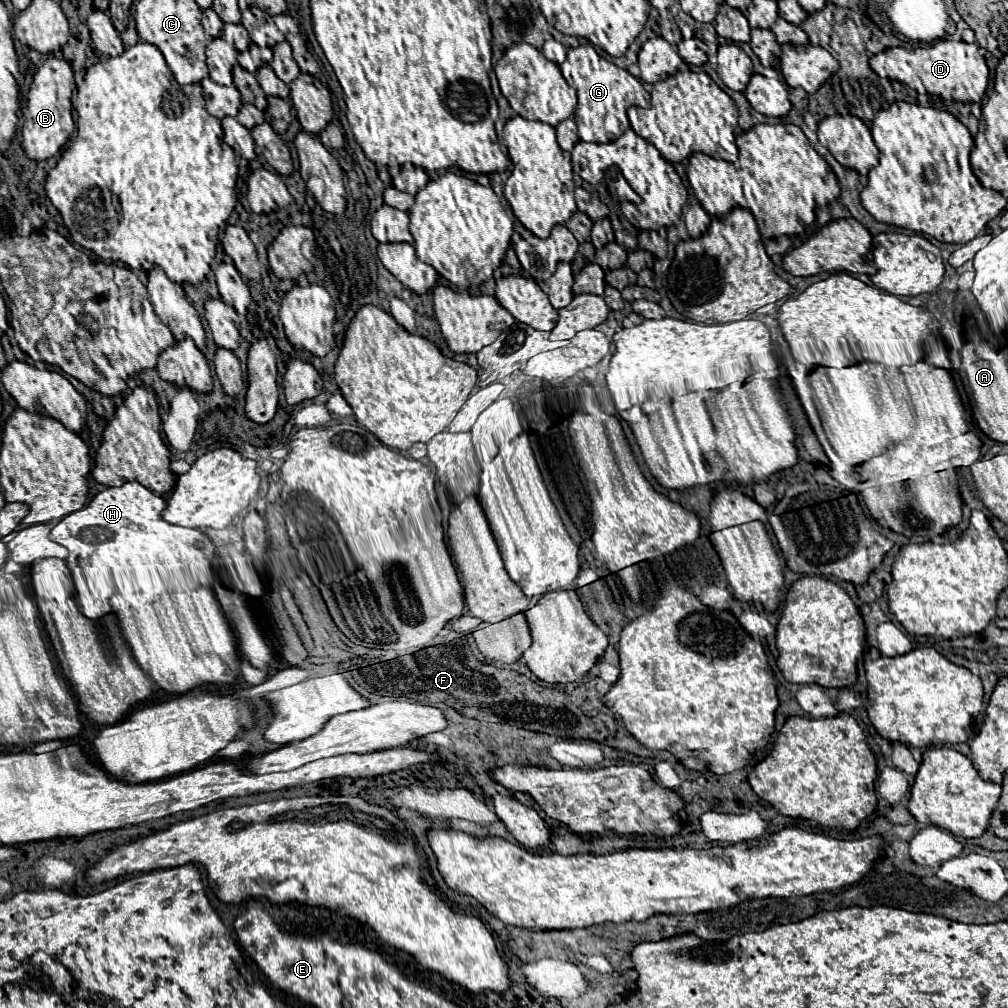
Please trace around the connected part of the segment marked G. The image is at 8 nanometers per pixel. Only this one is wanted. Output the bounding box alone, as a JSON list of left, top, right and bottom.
[560,43,650,143]

